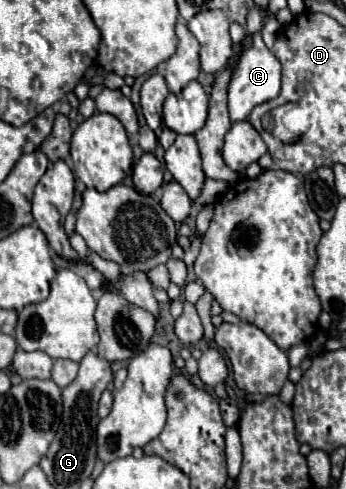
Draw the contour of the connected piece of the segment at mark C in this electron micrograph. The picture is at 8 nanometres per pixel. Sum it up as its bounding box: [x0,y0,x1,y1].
[228,32,282,122]

